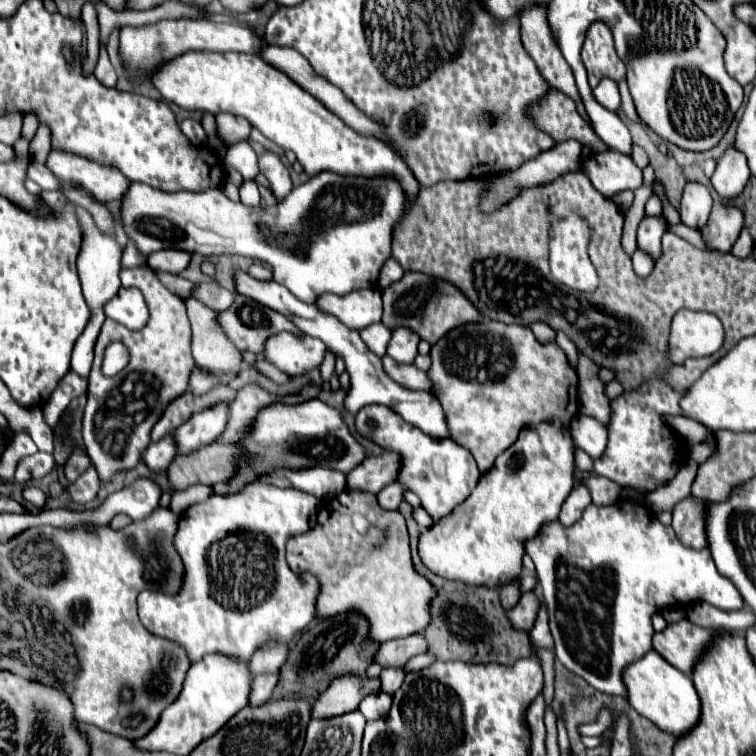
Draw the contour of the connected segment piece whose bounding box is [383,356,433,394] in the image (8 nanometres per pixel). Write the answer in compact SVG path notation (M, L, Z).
M383 356L383 368L401 386L405 386L409 390L423 390L423 392L433 394L433 384L431 384L427 372L419 370L415 364L399 364L393 358Z

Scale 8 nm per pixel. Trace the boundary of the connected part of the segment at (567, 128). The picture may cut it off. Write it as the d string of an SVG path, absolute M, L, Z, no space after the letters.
M549 92L539 104L533 106L531 116L541 130L545 130L555 142L563 140L579 140L581 144L589 144L595 152L607 150L607 146L599 140L593 128L577 114L575 102L569 100L563 92Z

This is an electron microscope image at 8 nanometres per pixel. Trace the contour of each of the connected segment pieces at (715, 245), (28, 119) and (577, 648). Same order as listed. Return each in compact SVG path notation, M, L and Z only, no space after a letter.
M715 204L709 216L707 226L701 230L703 240L709 250L729 252L735 240L739 238L743 222L743 212L733 204Z
M34 113L24 116L21 134L27 140L31 140L39 127L39 121Z
M619 501L613 506L589 504L573 526L563 526L559 520L547 522L533 540L525 542L525 552L537 568L541 596L555 640L555 656L567 670L605 694L627 698L623 672L651 650L651 616L657 610L677 604L687 606L697 600L709 602L721 610L741 610L745 606L735 584L719 574L709 548L685 548L671 526L663 526L647 507L635 507L628 501Z

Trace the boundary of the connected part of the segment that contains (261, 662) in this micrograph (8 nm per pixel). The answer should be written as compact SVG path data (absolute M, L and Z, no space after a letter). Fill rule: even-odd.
M271 644L271 648L259 648L255 656L249 660L251 674L265 674L265 672L277 672L283 666L283 660L287 660L287 646L285 644Z

